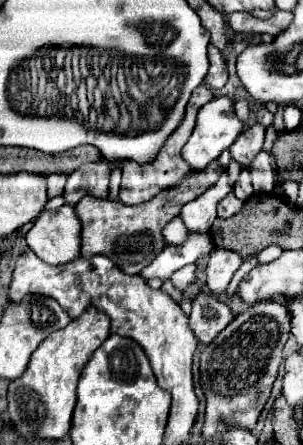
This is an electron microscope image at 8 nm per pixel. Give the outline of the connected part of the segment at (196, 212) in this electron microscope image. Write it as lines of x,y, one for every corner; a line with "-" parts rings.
224,172
220,176
220,180
208,188
200,198
188,202
182,212
180,212
180,218
182,222
186,224
186,228
190,232
200,232
200,234
206,234
210,230
210,226
214,224
216,220
216,206
218,202
230,192
230,186
228,186
228,174

